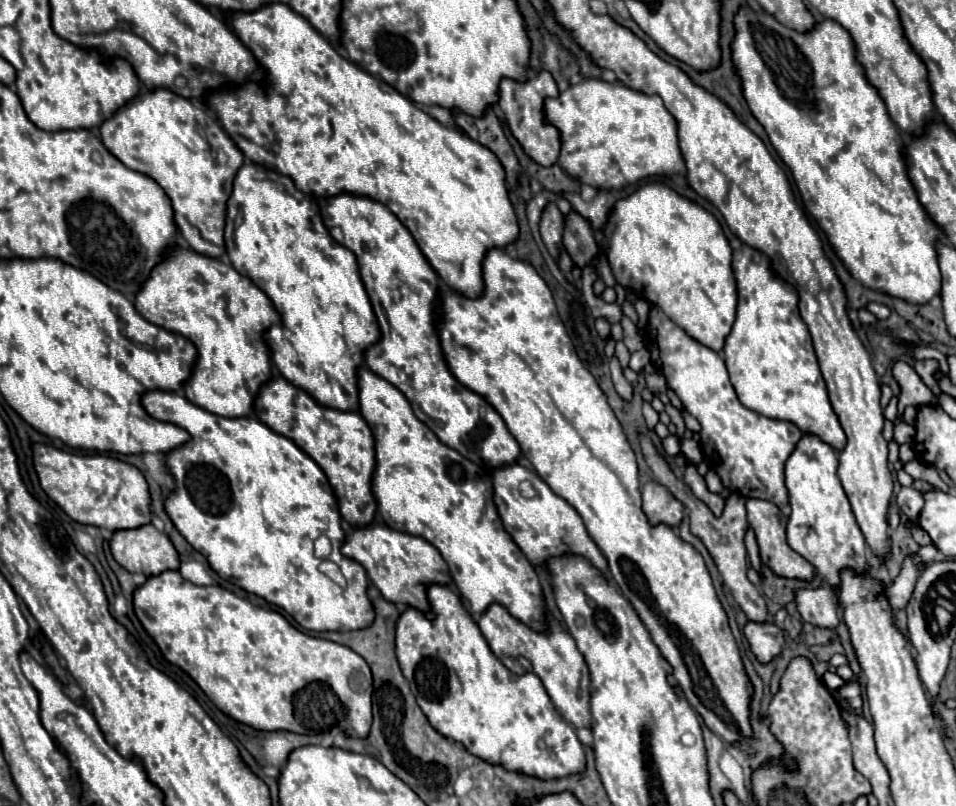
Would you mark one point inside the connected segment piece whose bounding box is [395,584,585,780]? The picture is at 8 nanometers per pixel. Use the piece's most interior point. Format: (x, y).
(507, 720)

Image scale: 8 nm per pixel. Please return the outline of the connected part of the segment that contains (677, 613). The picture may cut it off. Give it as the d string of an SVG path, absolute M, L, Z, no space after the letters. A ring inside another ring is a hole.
M493 248L485 256L483 280L485 292L481 298L471 300L453 290L441 294L439 338L453 376L469 390L481 394L501 414L509 432L519 442L523 456L535 466L537 474L557 496L579 512L589 536L609 560L613 582L621 588L621 594L647 626L663 658L671 664L671 684L683 688L689 704L703 716L707 728L729 744L735 744L739 736L751 736L749 694L753 690L703 556L689 542L683 542L671 526L649 524L641 508L635 454L607 404L607 396L593 374L581 364L557 316L551 290L529 262L515 260L501 248Z

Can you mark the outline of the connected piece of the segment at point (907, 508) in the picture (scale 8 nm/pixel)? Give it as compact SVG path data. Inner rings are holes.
M913 486L911 488L901 488L899 490L899 494L895 496L895 500L897 500L897 504L899 504L899 508L903 510L903 514L909 518L909 520L913 520L913 518L917 518L919 516L919 512L921 512L921 508L923 508L923 494L919 492L919 490L915 490Z

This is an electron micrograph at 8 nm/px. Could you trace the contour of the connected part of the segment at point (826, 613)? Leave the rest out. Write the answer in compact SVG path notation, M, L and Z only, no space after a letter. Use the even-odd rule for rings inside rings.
M799 588L793 594L797 610L805 622L831 630L839 624L835 592L831 592L829 588Z

